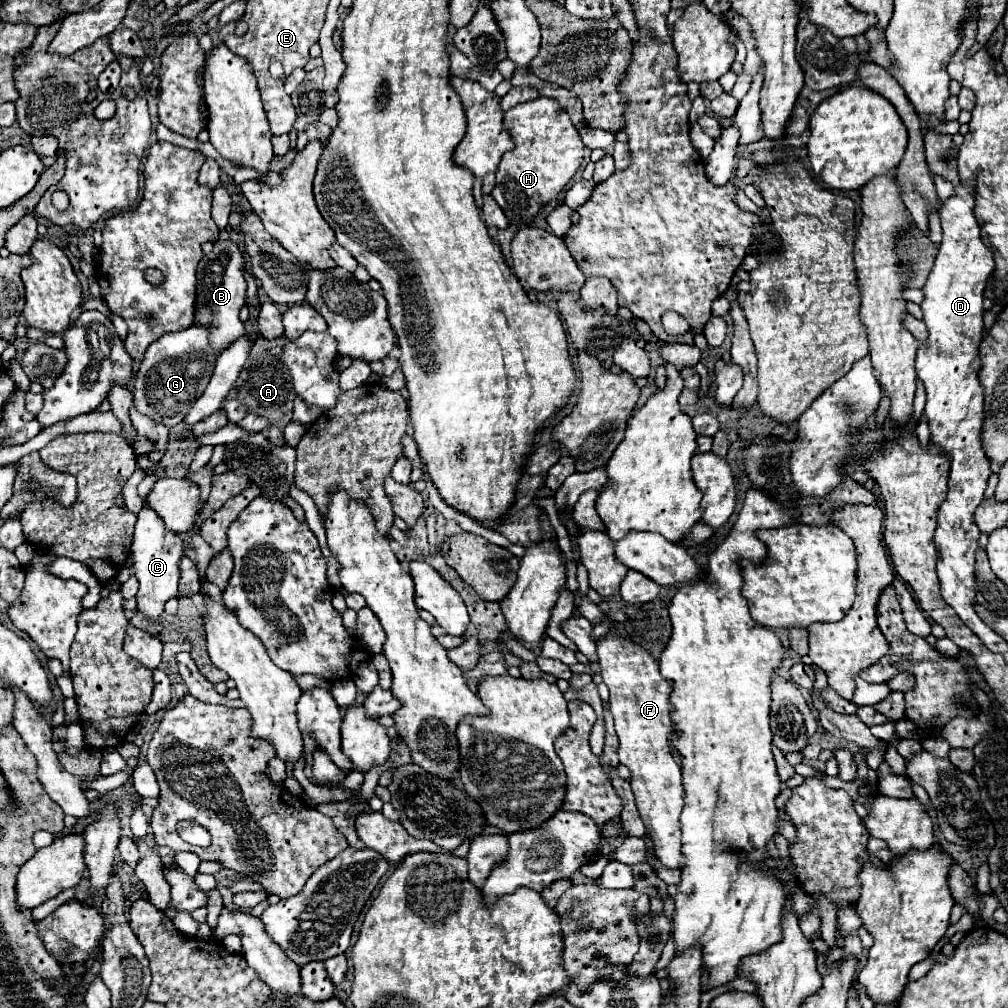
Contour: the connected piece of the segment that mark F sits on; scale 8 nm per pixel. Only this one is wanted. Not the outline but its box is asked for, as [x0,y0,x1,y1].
[596,634,684,868]

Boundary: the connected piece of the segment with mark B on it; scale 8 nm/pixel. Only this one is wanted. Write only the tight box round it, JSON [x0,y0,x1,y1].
[194,240,246,352]

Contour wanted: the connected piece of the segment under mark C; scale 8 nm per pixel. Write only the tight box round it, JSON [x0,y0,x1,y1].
[130,506,184,622]

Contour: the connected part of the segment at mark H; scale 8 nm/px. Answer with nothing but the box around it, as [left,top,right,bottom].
[492,96,584,230]

